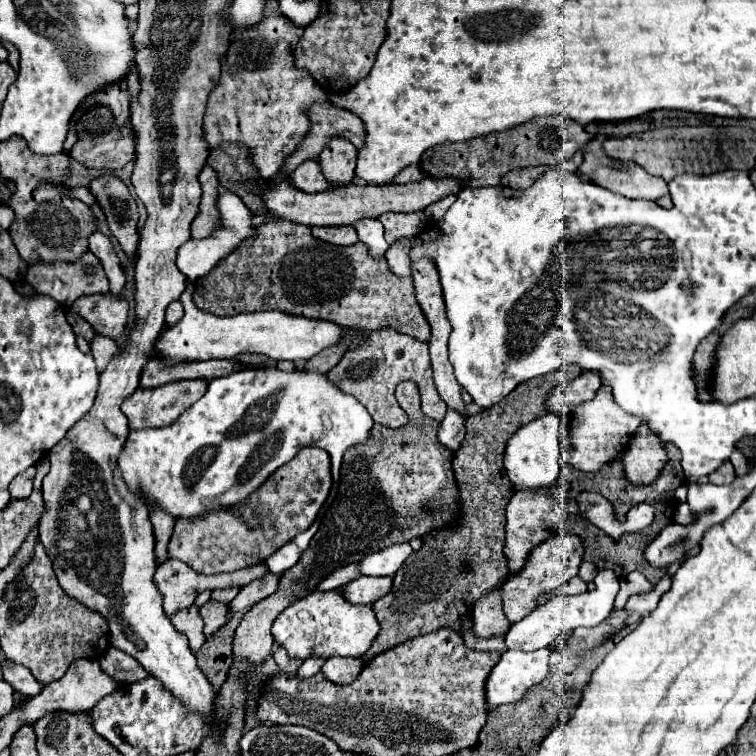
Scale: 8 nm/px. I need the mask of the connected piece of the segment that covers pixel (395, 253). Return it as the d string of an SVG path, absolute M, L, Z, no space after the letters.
M401 239L401 241L395 241L385 255L385 259L389 263L389 269L399 277L409 277L411 275L411 257L409 257L411 251L409 249L411 249L411 243Z

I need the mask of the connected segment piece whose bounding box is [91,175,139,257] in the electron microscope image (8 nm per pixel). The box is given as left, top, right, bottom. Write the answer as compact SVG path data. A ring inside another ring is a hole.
M103 175L91 181L91 193L95 201L101 205L107 217L109 231L117 239L119 247L129 257L135 257L139 245L139 235L137 235L139 211L127 185L113 175Z

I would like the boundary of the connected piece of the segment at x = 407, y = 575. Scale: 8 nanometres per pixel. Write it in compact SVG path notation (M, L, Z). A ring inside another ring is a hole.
M569 363L553 373L517 385L517 389L499 405L467 417L465 441L453 457L453 471L461 501L459 521L451 527L431 531L427 539L421 539L421 549L413 551L395 573L391 593L373 603L381 633L367 655L363 655L365 663L417 635L425 635L441 627L459 631L461 619L473 611L475 601L499 585L499 581L507 575L507 559L503 555L505 507L515 489L503 467L505 443L521 425L547 413L545 401L551 389L577 379L581 373L583 369L579 365Z

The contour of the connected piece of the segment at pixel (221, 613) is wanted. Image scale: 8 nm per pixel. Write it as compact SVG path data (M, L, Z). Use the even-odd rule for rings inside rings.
M209 599L205 605L203 605L203 621L205 621L205 629L203 633L205 635L211 635L215 633L217 629L221 629L227 621L229 621L229 605L227 603L215 603L213 599Z

